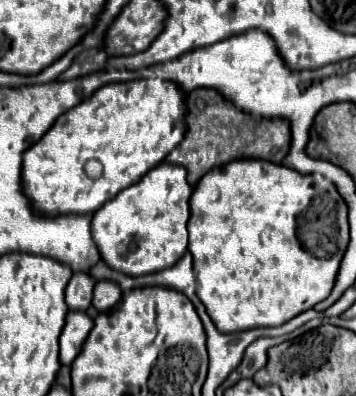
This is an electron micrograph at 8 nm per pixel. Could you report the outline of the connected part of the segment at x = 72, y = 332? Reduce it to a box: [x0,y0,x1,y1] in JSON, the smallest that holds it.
[60,310,94,366]

